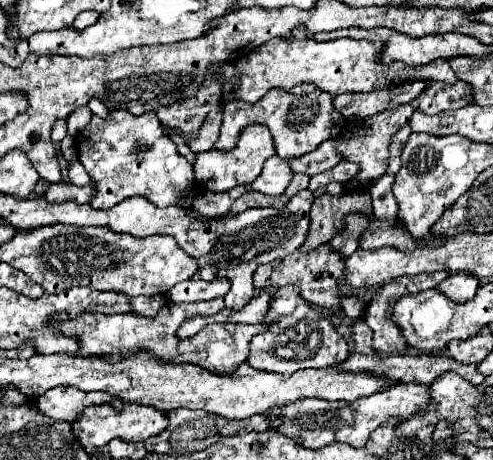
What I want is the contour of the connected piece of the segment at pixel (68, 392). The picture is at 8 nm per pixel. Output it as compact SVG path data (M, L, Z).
M54 387L52 391L40 395L40 399L34 399L34 403L36 409L40 409L40 413L44 413L46 417L68 421L70 425L76 423L80 413L90 405L112 403L116 409L122 407L120 399L112 399L112 395L104 395L104 391L86 393L74 387Z

